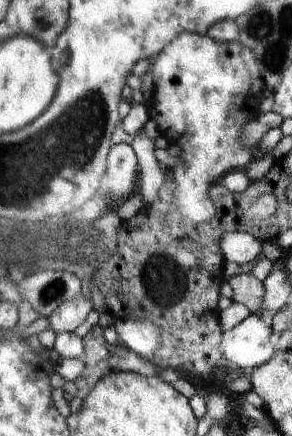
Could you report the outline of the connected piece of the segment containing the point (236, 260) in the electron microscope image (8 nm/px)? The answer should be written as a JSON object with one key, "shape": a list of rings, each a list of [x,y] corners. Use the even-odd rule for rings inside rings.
{"shape":[[[235,231],[226,232],[220,240],[220,249],[226,265],[249,264],[251,260],[257,261],[262,254],[262,241],[253,235]]]}

